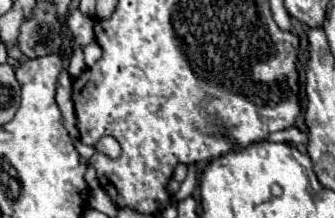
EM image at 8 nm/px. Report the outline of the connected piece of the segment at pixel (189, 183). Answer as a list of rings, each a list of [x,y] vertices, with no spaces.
[[[194,164],[188,166],[188,173],[186,179],[180,184],[178,192],[174,195],[174,201],[181,201],[191,196],[194,187],[198,184],[197,171]]]

